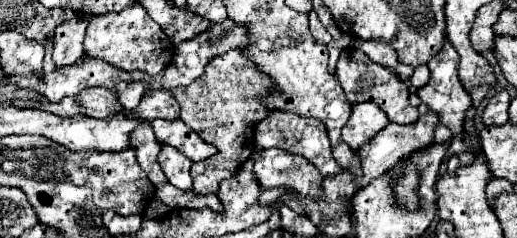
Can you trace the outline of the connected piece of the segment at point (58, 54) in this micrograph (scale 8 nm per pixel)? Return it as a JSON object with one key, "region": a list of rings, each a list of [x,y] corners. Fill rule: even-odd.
{"region":[[[74,17],[72,21],[66,21],[56,27],[54,35],[54,53],[52,59],[56,67],[72,65],[84,57],[84,33],[86,33],[88,21],[82,17]]]}

